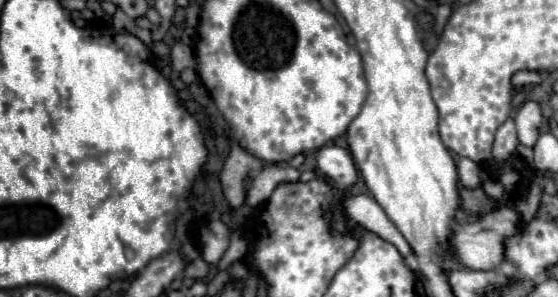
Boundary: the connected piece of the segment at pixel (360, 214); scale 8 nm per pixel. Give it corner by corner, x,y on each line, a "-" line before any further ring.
368,194
348,196
346,200
342,200
340,210
354,224
360,224
368,232
374,232
382,240
394,244
404,258
412,256
412,248
408,246
408,242
404,240
404,236
400,234
400,230
390,222
390,218
386,216
386,212
380,208
380,204
376,204
376,200
372,196
368,196

